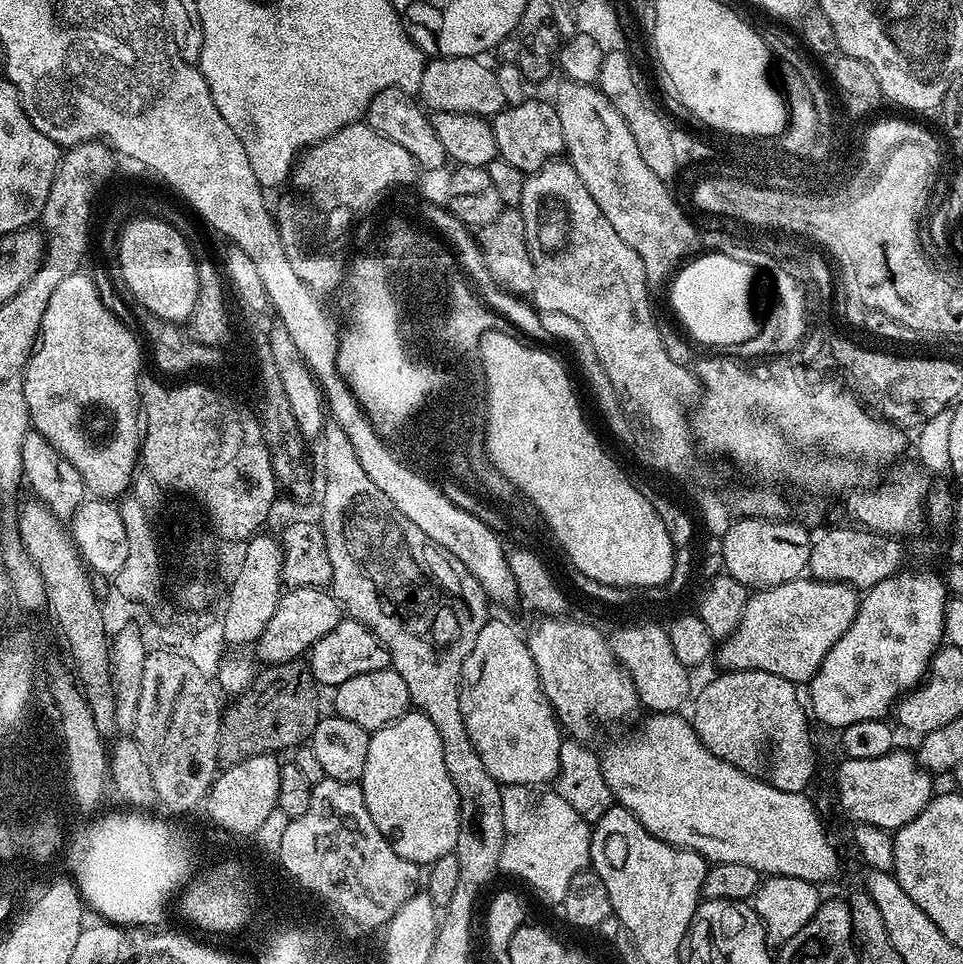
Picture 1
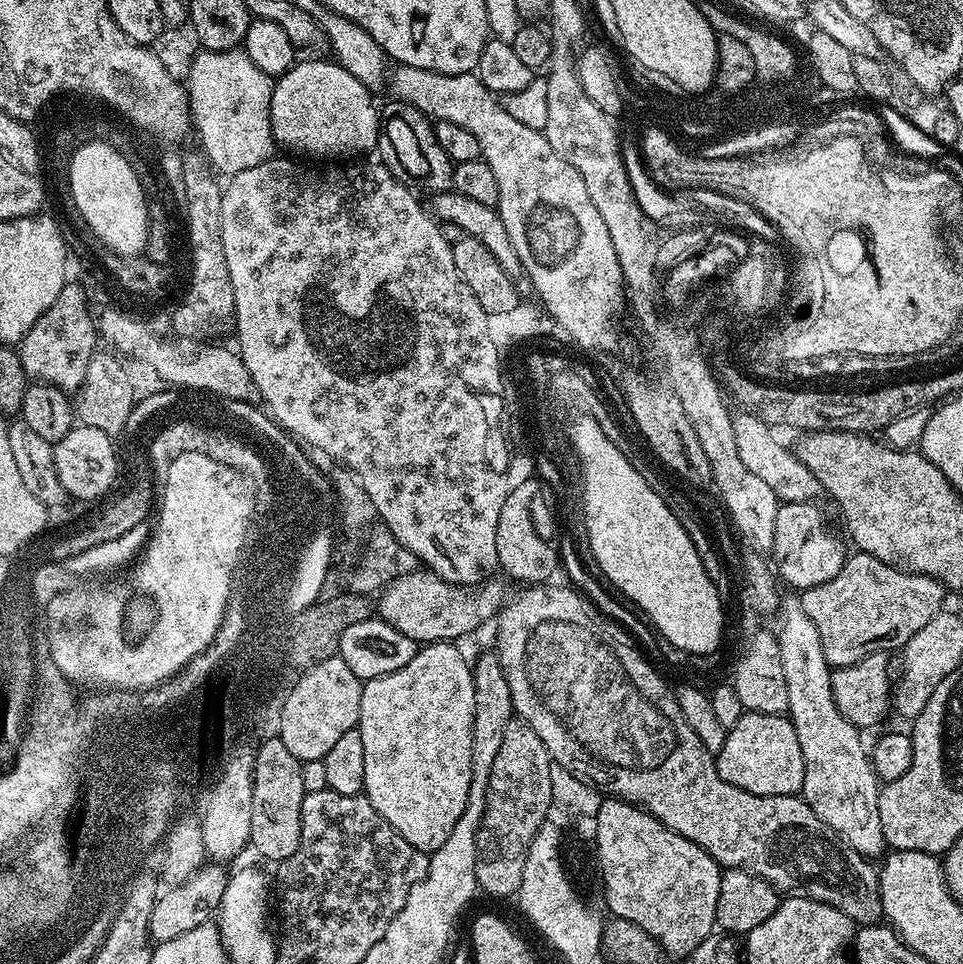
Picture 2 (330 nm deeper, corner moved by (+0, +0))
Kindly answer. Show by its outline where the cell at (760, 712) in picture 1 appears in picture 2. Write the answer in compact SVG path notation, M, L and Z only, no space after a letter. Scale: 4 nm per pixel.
M745 711L738 722L728 729L728 737L722 751L715 753L716 769L718 774L730 786L738 786L750 794L759 796L795 796L802 790L802 746L798 746L798 734L794 734L794 726L787 715L775 716L761 712Z

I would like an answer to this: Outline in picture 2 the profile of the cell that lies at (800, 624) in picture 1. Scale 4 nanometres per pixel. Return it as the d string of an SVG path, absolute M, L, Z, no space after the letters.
M862 550L845 559L842 570L830 582L799 593L800 605L818 626L822 654L833 668L845 668L875 652L895 653L903 648L930 618L945 607L946 589L934 578L887 564Z

